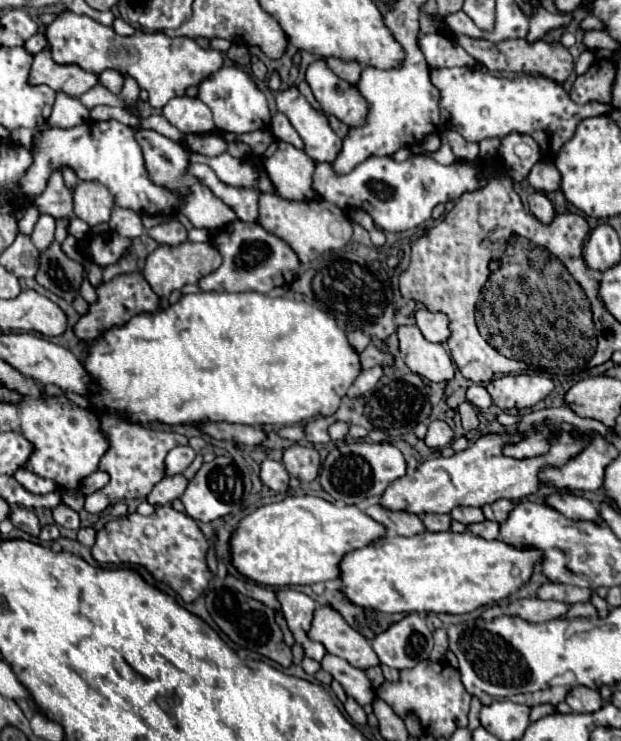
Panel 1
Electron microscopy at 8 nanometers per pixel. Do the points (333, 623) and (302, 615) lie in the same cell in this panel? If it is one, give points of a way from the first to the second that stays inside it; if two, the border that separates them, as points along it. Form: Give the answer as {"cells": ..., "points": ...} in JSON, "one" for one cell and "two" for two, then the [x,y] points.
{"cells":"two","points":[[317,606],[317,609],[314,611],[313,614],[310,630],[308,631],[308,639],[321,643],[326,648],[327,652]]}

